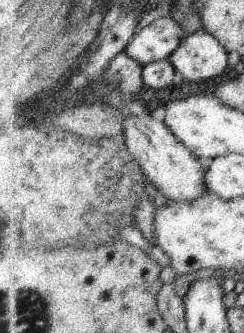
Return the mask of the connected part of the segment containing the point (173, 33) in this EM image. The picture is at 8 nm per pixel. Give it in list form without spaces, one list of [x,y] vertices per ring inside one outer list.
[[[169,17],[159,18],[135,36],[126,53],[147,67],[157,61],[171,59],[184,39],[185,30],[179,22]]]

